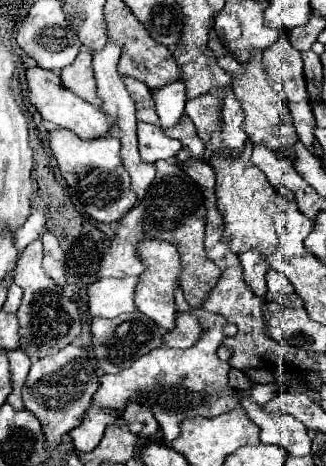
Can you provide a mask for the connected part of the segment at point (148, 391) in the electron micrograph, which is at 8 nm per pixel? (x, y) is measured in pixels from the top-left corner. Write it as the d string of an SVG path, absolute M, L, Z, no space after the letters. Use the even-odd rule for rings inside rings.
M194 308L192 314L198 314L198 318L202 318L202 326L206 326L206 330L202 330L202 338L198 338L192 348L176 350L162 346L150 354L144 354L130 368L124 368L118 374L104 374L100 378L100 388L92 398L92 406L124 410L126 402L130 400L150 406L166 442L172 442L180 434L180 422L186 418L214 418L236 408L238 400L234 398L234 390L228 384L230 364L218 358L218 346L224 340L222 328L228 324L228 320L202 308Z

